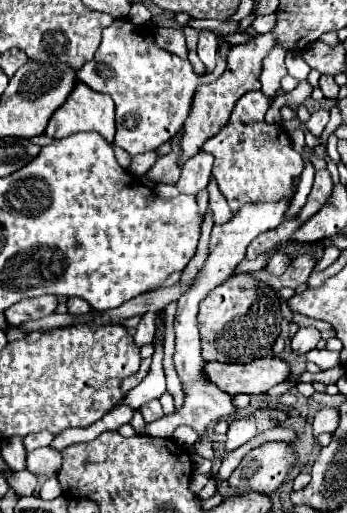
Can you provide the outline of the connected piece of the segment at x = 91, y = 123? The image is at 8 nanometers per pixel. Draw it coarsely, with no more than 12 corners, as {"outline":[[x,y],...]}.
{"outline":[[81,81],[51,115],[45,135],[97,131],[115,135],[115,105],[109,95]]}

